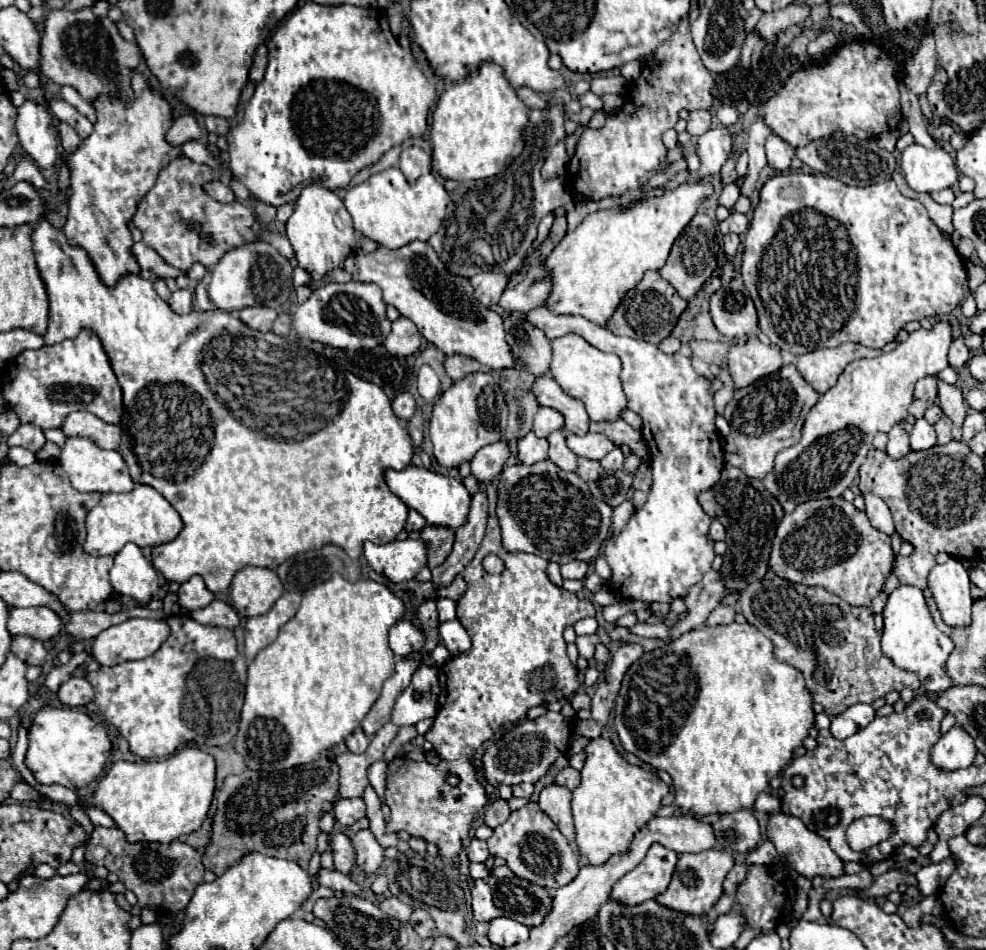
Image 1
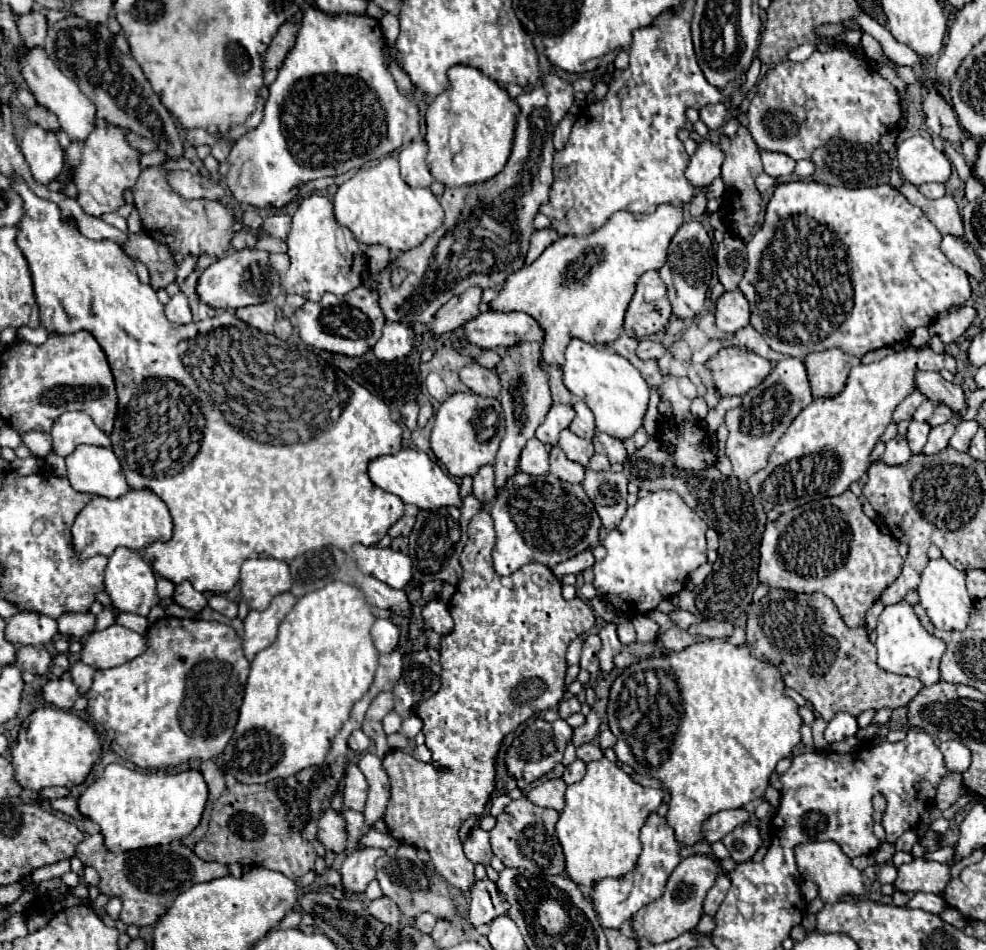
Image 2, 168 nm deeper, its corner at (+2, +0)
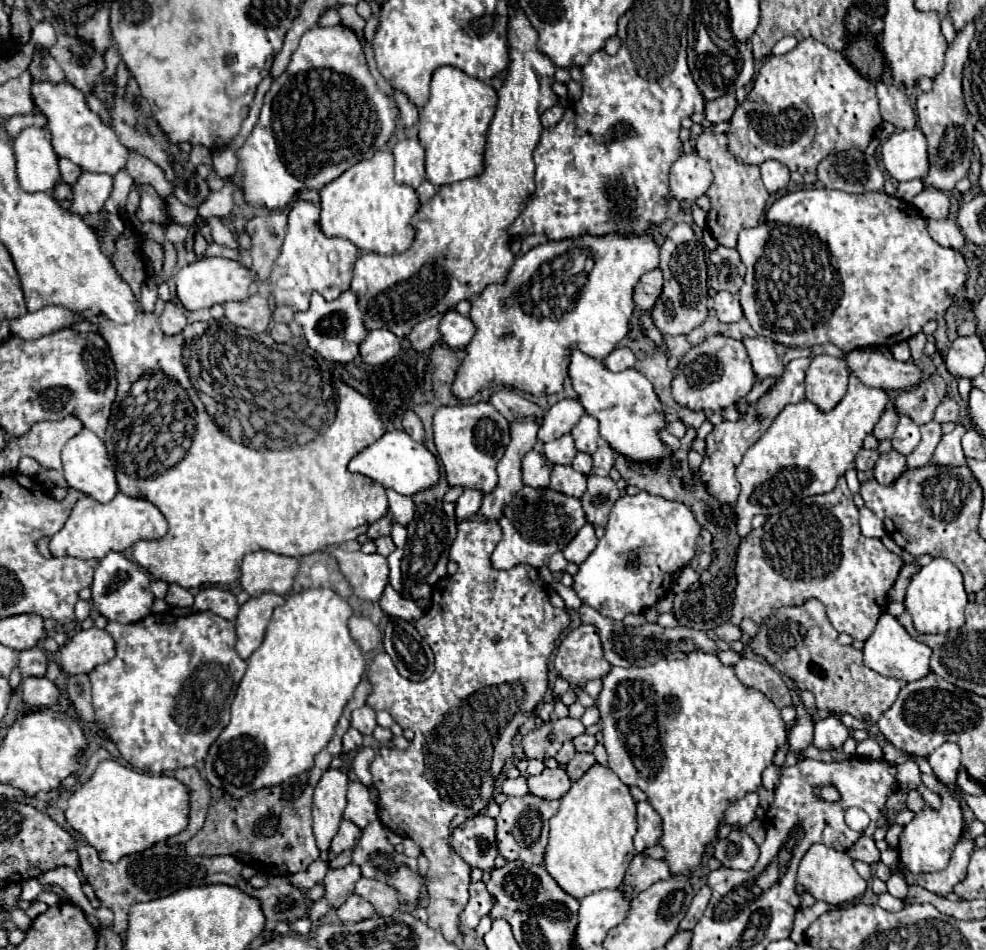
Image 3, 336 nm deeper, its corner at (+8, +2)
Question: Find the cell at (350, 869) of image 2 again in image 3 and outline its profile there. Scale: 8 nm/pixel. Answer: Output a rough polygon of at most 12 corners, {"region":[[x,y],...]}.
{"region":[[359,866],[329,870],[323,878],[325,898],[337,908],[353,894]]}

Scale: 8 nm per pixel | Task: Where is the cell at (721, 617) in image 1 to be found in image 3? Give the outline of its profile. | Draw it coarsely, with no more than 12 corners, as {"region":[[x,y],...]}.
{"region":[[721,624],[715,634],[725,640],[741,640],[743,630],[733,624]]}

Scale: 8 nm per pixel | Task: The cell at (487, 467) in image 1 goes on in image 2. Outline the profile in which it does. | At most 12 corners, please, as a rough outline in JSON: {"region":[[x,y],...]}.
{"region":[[491,464],[473,476],[473,494],[481,502],[497,496]]}

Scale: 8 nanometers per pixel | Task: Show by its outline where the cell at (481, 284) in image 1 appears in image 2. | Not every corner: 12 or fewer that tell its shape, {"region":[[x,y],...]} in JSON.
{"region":[[483,288],[453,296],[437,314],[431,332],[439,338],[477,318]]}

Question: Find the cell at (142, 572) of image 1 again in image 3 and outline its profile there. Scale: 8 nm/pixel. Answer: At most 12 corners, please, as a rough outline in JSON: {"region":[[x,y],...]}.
{"region":[[109,552],[95,570],[91,602],[109,622],[151,614],[151,578]]}

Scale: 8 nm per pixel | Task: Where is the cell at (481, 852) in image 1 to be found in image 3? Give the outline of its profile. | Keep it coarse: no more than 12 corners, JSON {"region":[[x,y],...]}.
{"region":[[477,814],[451,846],[471,868],[495,870],[495,818]]}

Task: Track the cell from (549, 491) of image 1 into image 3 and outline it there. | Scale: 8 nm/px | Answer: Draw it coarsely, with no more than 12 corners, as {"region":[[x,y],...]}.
{"region":[[531,486],[499,520],[491,562],[547,566],[587,520],[581,500]]}

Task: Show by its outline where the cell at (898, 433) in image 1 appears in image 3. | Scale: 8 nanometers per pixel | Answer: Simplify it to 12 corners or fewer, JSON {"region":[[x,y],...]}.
{"region":[[891,450],[875,464],[875,480],[893,484],[905,472],[905,456]]}

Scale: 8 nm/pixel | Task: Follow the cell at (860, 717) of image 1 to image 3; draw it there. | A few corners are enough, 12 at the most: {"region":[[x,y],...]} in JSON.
{"region":[[835,716],[815,722],[813,746],[841,748],[849,730]]}

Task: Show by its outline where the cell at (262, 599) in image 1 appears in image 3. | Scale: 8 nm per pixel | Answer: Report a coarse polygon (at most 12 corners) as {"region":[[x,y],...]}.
{"region":[[269,550],[243,558],[241,586],[253,598],[291,592],[297,558]]}

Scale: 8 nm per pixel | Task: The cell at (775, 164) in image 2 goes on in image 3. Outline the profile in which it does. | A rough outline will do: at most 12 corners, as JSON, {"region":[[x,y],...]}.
{"region":[[767,160],[761,178],[771,194],[791,184],[785,164]]}

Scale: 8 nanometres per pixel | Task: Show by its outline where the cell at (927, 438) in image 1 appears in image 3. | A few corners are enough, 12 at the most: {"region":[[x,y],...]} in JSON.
{"region":[[899,416],[891,444],[903,456],[921,440],[919,426]]}

